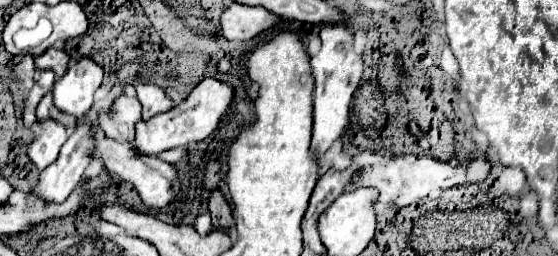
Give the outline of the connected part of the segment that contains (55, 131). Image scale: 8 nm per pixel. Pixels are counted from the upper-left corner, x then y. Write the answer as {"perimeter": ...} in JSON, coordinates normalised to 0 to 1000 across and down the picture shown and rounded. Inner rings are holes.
{"perimeter":[[[84,465],[84,473],[73,473],[73,496],[77,496],[77,520],[52,566],[52,590],[48,590],[48,605],[66,645],[70,668],[88,652],[88,637],[102,629],[102,605],[113,559],[124,543],[124,520],[109,480]]]}

